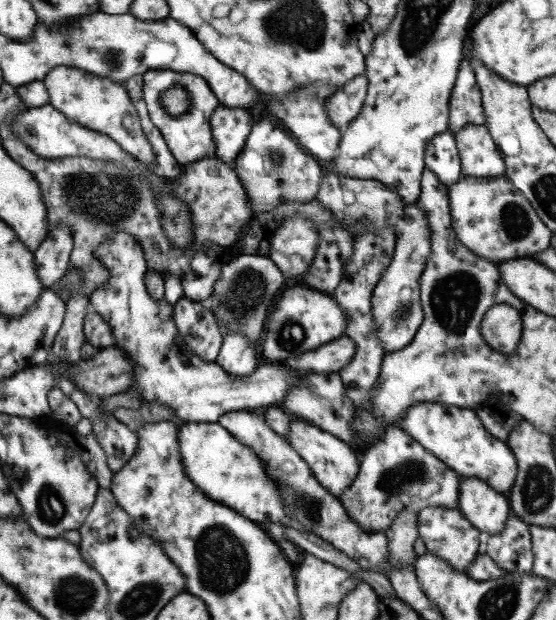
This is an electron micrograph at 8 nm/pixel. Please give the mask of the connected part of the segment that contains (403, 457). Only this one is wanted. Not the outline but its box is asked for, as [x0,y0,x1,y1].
[338,425,460,533]

